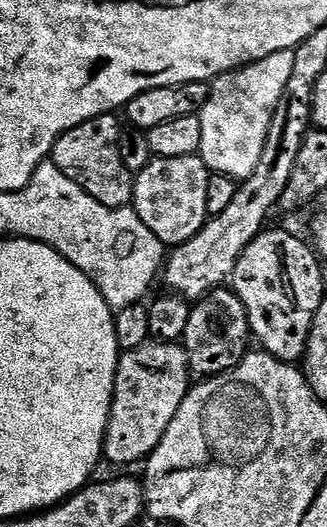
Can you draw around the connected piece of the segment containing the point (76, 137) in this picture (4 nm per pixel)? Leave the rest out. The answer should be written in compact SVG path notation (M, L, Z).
M115 114L89 118L89 122L81 122L81 126L73 126L53 146L49 159L55 163L57 170L65 174L65 178L73 178L85 194L97 198L110 208L126 208L134 198L135 181L133 174L121 159L121 134L124 125L119 124L120 117Z

